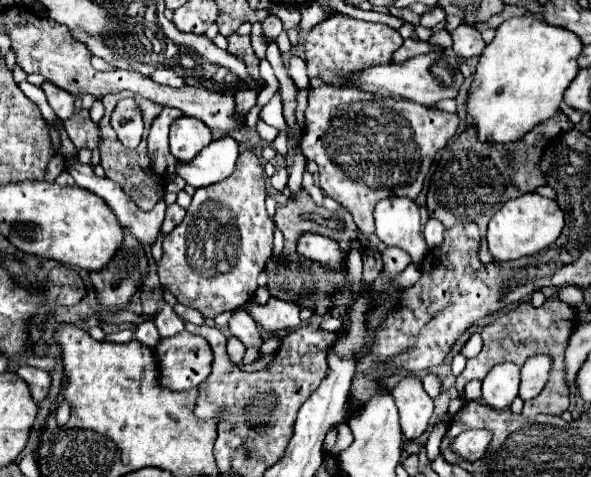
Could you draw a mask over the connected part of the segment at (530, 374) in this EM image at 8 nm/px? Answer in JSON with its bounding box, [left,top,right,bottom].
[520,356,552,400]

